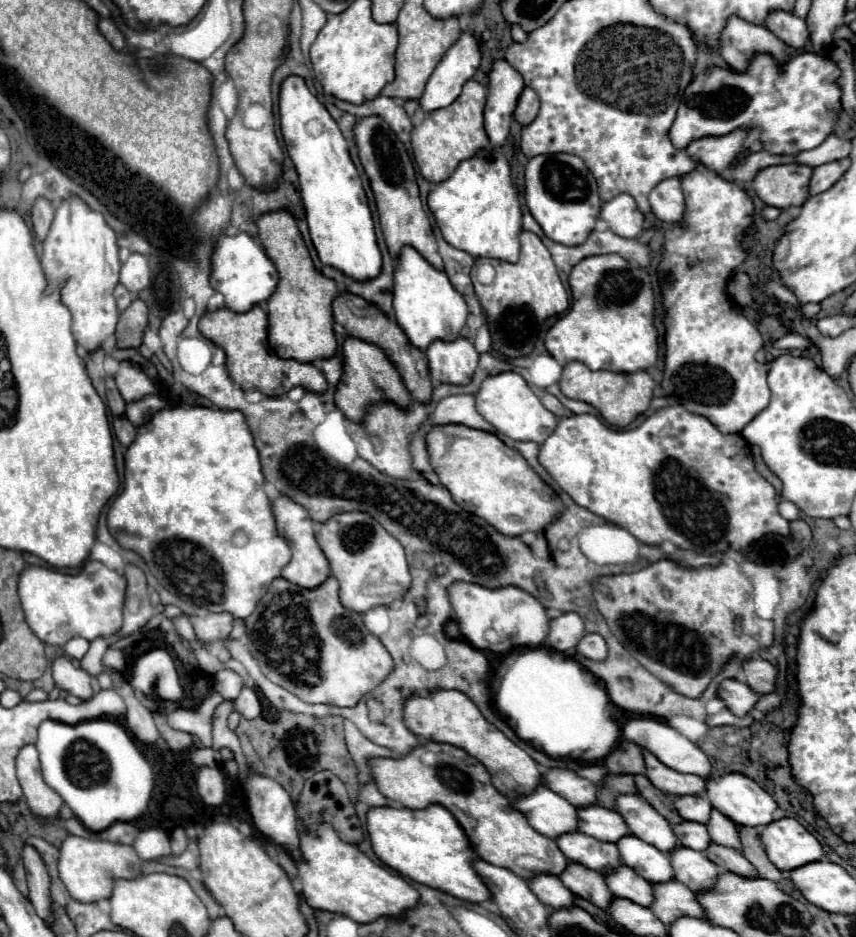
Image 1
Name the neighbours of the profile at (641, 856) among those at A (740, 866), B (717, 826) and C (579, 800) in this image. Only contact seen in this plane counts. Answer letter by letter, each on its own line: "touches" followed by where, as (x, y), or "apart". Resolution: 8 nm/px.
A: apart
B: apart
C: apart

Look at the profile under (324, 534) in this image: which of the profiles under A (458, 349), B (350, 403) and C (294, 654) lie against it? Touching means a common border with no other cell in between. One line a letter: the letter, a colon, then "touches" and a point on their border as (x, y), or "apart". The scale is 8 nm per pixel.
A: apart
B: apart
C: touches (340, 600)

